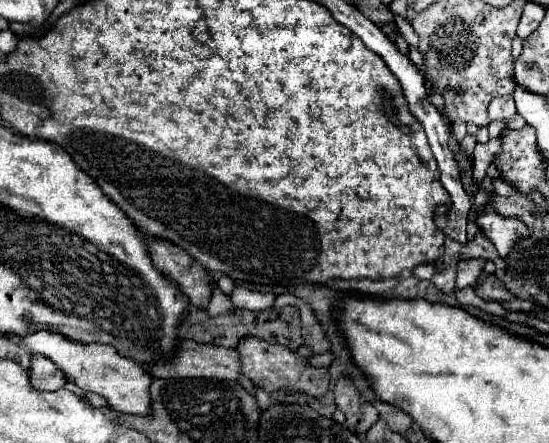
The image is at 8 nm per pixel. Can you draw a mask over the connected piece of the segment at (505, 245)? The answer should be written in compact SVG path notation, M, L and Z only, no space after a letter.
M489 194L487 202L475 214L475 222L481 228L481 232L485 234L485 238L489 238L495 244L499 256L507 258L517 248L517 242L521 238L529 236L529 228L517 218L501 216L493 208L491 200L493 200L493 194Z

